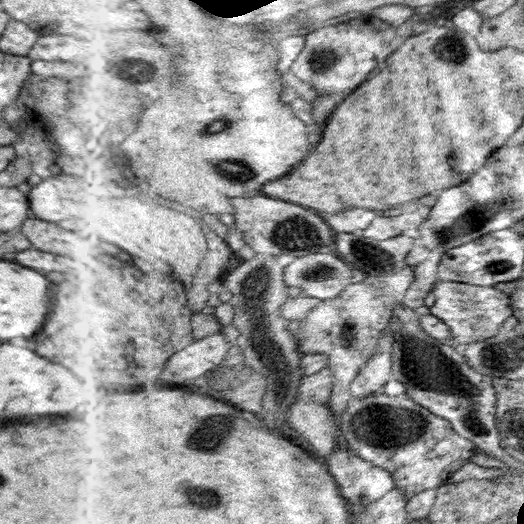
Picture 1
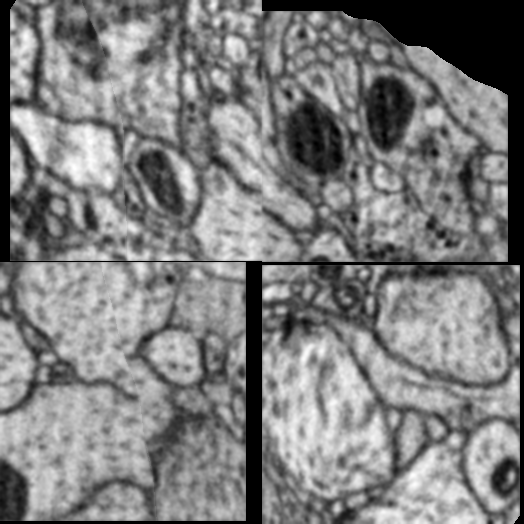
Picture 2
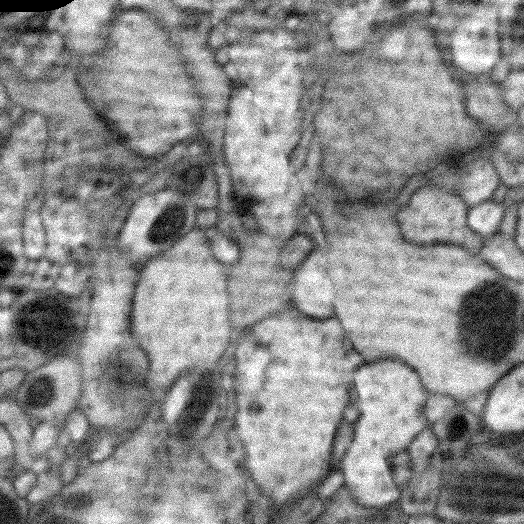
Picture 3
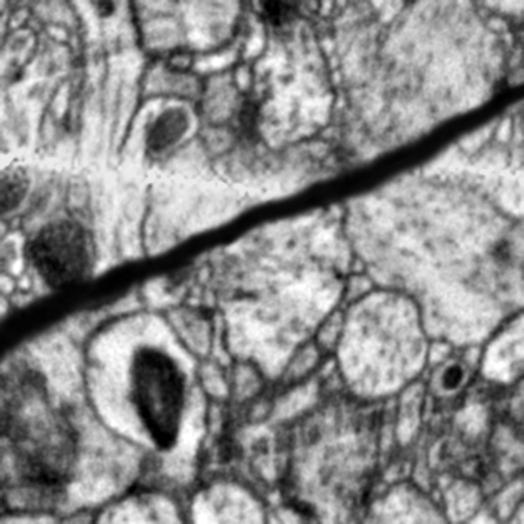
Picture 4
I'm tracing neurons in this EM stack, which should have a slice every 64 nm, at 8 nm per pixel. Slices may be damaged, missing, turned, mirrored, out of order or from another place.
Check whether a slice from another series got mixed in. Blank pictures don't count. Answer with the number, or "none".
1

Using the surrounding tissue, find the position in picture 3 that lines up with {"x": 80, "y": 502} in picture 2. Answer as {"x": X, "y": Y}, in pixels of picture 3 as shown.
{"x": 443, "y": 247}

